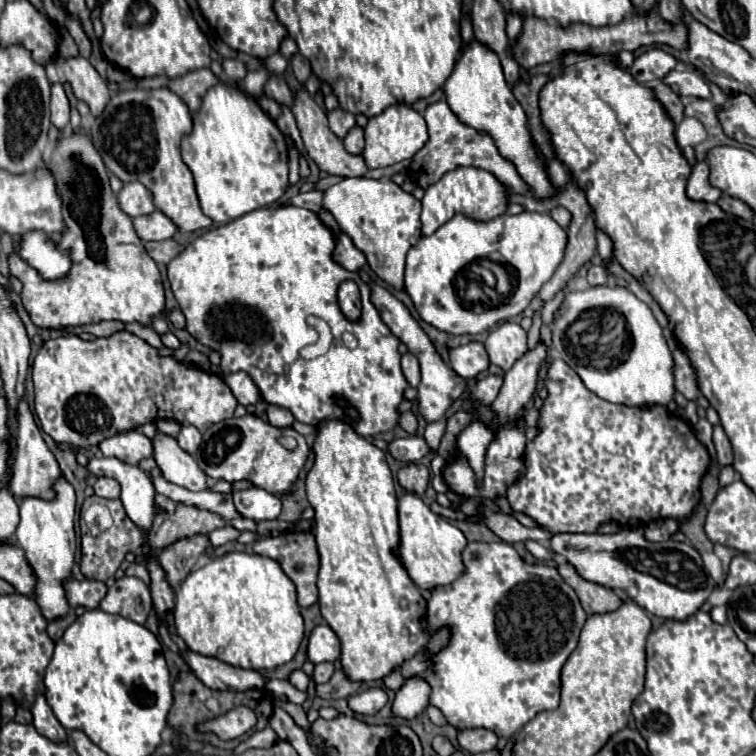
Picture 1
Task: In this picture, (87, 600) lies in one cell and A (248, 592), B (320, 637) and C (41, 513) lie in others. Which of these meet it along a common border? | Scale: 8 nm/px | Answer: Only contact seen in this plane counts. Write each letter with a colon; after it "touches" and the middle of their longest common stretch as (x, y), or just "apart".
A: apart
B: apart
C: touches (64, 593)

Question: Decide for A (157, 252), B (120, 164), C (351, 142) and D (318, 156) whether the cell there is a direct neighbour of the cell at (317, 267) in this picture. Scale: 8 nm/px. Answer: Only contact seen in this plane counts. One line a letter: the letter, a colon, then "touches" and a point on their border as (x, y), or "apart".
A: touches (178, 255)
B: touches (207, 228)
C: apart
D: apart

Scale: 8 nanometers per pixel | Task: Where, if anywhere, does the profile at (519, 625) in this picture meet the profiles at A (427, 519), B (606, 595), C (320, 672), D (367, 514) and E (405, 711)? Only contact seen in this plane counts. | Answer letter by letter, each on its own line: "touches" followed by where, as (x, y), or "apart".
A: touches (458, 575)
B: touches (572, 588)
C: apart
D: touches (423, 616)
E: touches (427, 683)

